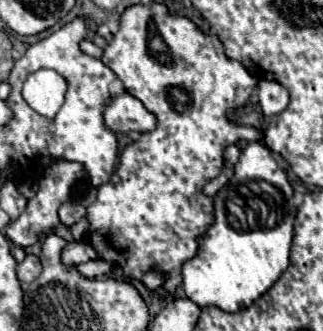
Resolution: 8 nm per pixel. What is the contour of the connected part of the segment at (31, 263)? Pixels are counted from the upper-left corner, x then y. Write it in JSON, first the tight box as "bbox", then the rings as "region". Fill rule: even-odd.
{"bbox":[17,254,41,282],"region":[[[27,254],[25,260],[17,266],[17,276],[21,282],[33,282],[39,274],[41,274],[41,262],[33,254]]]}

